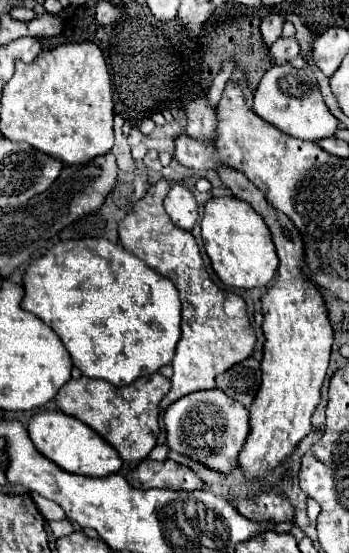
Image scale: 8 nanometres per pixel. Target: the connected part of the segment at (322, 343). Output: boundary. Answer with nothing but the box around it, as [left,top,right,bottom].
[216,165,332,479]

